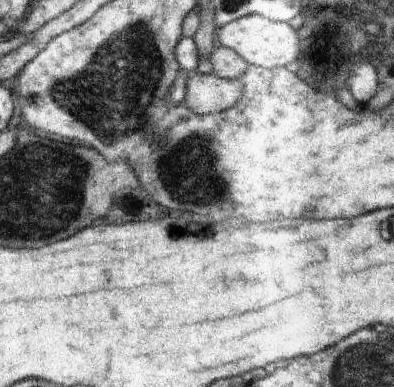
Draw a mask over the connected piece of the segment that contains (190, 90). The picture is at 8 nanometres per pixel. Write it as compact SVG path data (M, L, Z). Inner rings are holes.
M193 72L186 78L185 104L198 115L216 115L228 111L243 96L239 79L225 79Z

